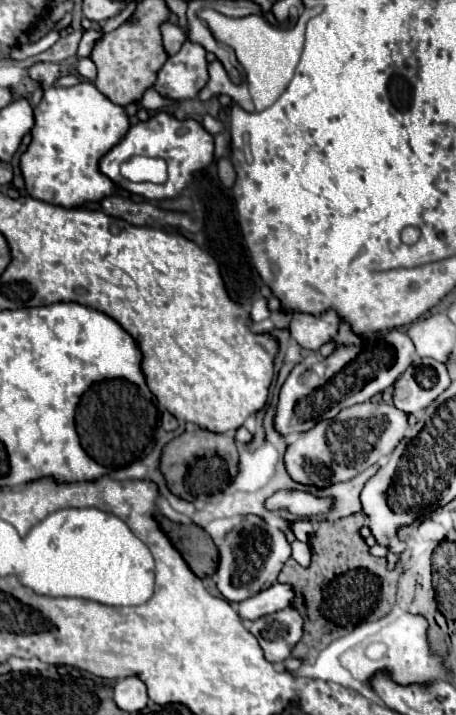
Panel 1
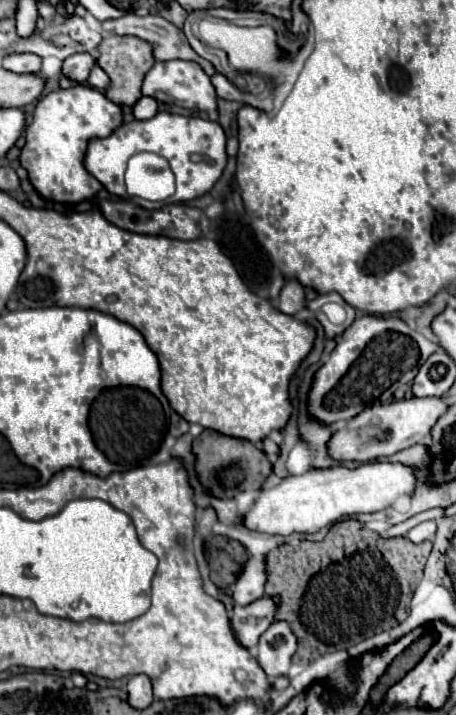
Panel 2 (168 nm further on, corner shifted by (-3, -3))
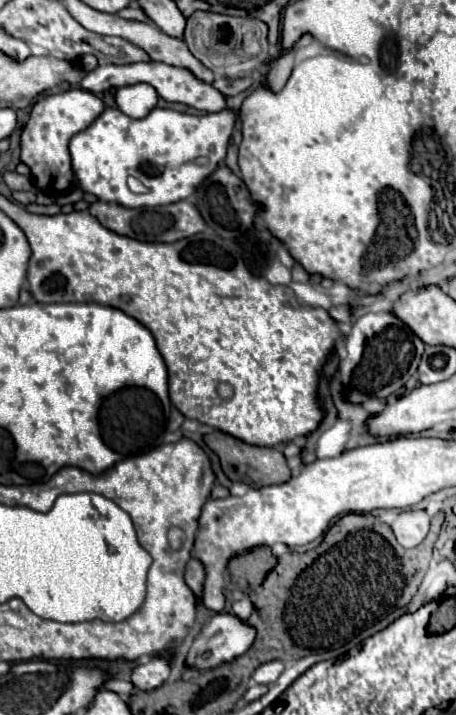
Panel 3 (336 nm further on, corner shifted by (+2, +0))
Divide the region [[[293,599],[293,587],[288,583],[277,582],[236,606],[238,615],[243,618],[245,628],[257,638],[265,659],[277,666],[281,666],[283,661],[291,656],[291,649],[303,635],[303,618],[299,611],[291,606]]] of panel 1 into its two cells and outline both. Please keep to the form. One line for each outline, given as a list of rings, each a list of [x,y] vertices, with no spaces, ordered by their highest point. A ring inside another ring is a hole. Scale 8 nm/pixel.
[[[277,582],[272,587],[259,591],[257,595],[241,601],[236,609],[243,620],[255,620],[262,615],[269,615],[290,607],[293,599],[293,587],[288,583]]]
[[[290,606],[255,620],[243,620],[245,628],[257,638],[265,659],[281,666],[303,635],[302,615]]]

